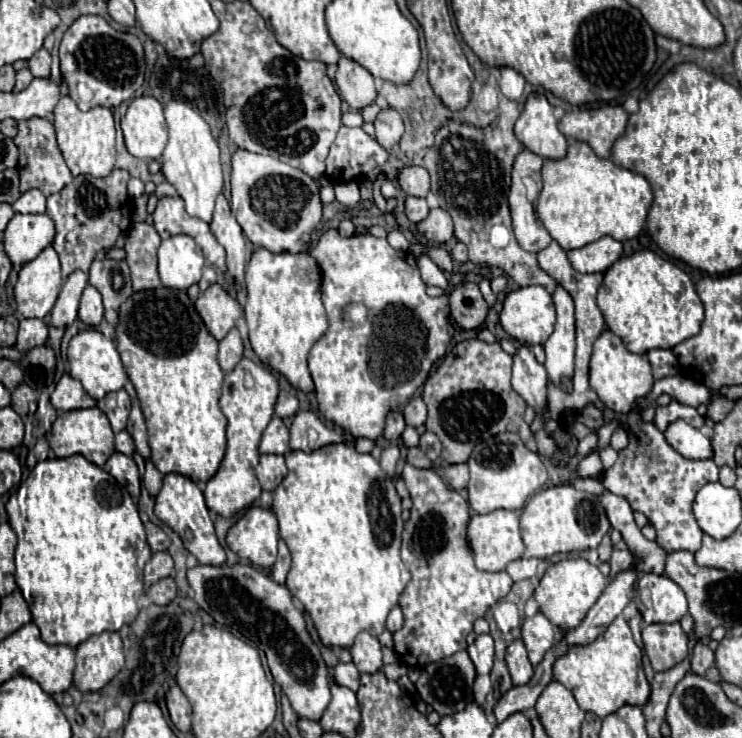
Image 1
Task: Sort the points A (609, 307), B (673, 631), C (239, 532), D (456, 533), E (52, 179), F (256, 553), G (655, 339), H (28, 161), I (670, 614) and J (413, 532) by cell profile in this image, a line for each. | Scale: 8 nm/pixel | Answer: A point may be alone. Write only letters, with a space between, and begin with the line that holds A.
A G
B
C F
D J
E H
I

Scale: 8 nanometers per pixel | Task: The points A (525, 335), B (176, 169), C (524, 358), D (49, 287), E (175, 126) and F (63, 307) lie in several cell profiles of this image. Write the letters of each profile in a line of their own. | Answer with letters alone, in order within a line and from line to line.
A
B E
C
D
F

